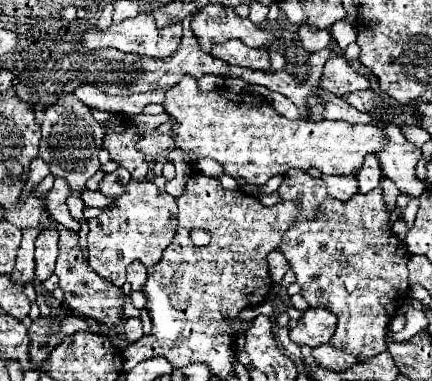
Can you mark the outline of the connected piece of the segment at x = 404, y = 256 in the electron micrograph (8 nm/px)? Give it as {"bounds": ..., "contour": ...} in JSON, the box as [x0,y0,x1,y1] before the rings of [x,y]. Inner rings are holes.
{"bounds":[278,170,408,362],"contour":[[[290,170],[284,176],[282,186],[278,188],[278,194],[282,200],[295,201],[300,204],[300,218],[294,228],[290,228],[284,234],[280,250],[288,258],[296,282],[302,286],[302,296],[308,300],[310,306],[322,306],[332,310],[338,316],[336,332],[330,340],[334,348],[340,348],[348,354],[354,354],[358,362],[368,362],[372,356],[386,352],[386,330],[390,324],[392,314],[404,304],[404,292],[408,296],[408,252],[406,246],[390,232],[384,200],[382,200],[382,188],[376,188],[372,192],[356,194],[350,202],[340,202],[330,196],[324,196],[318,200],[318,184],[322,184],[322,178],[312,178],[302,170]],[[318,206],[324,206],[326,216],[320,220],[312,220],[312,214]]]}

